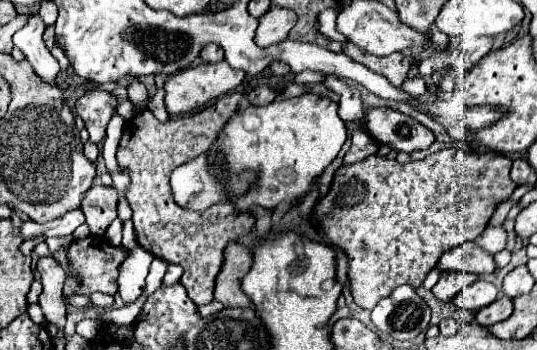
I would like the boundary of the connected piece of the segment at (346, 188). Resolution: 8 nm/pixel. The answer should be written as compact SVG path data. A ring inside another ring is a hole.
M449 147L413 163L399 163L395 159L373 155L359 163L339 167L329 193L313 207L309 217L319 209L319 227L345 251L349 259L347 275L355 303L373 309L399 285L407 283L419 287L445 251L481 235L495 207L517 187L509 179L511 163L513 161L501 153L465 153L459 147Z

